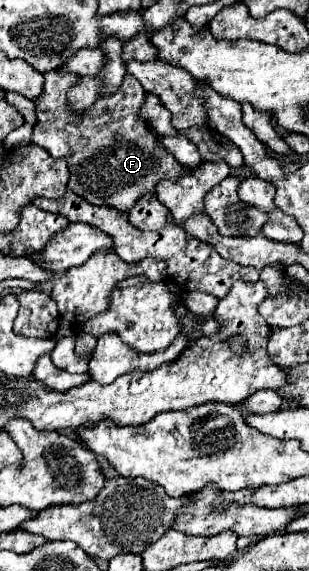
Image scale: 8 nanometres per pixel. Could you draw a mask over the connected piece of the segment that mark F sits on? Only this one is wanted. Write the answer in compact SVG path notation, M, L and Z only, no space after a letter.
M62 70L44 72L44 92L36 102L38 122L34 126L34 136L32 136L32 142L44 146L52 158L64 158L68 162L68 170L70 170L68 190L72 190L74 194L78 194L80 198L84 198L94 206L110 206L120 212L128 212L128 208L134 206L136 198L156 188L156 182L160 182L160 178L172 178L172 174L188 172L172 158L172 154L168 154L160 146L158 140L154 140L154 134L140 118L140 108L144 104L146 90L132 74L124 76L120 90L116 90L110 96L100 96L84 114L76 114L68 106L68 98L66 98L68 88L72 88L78 82L78 78L80 76L72 72L62 72Z

